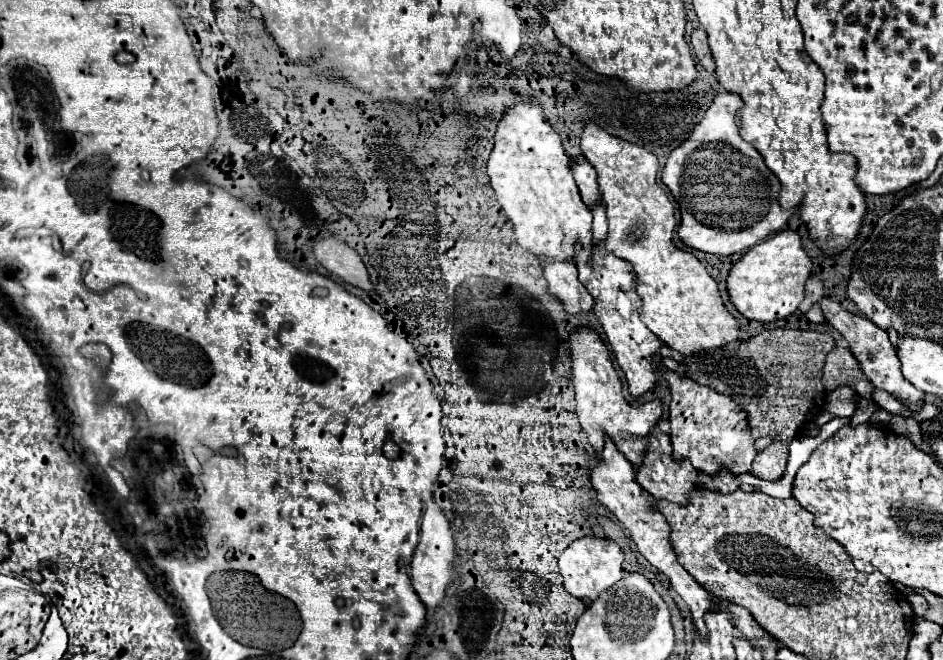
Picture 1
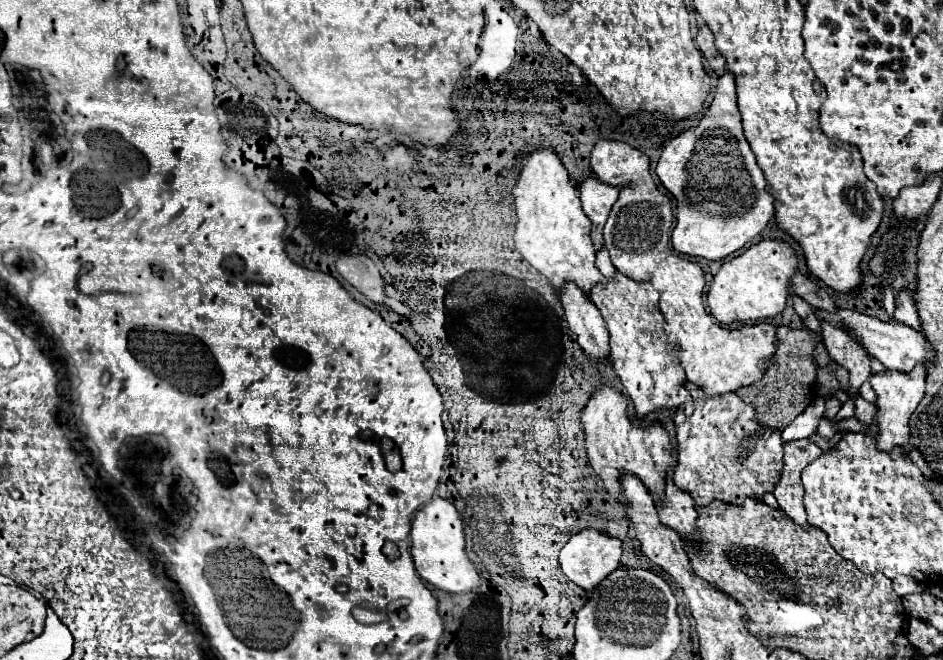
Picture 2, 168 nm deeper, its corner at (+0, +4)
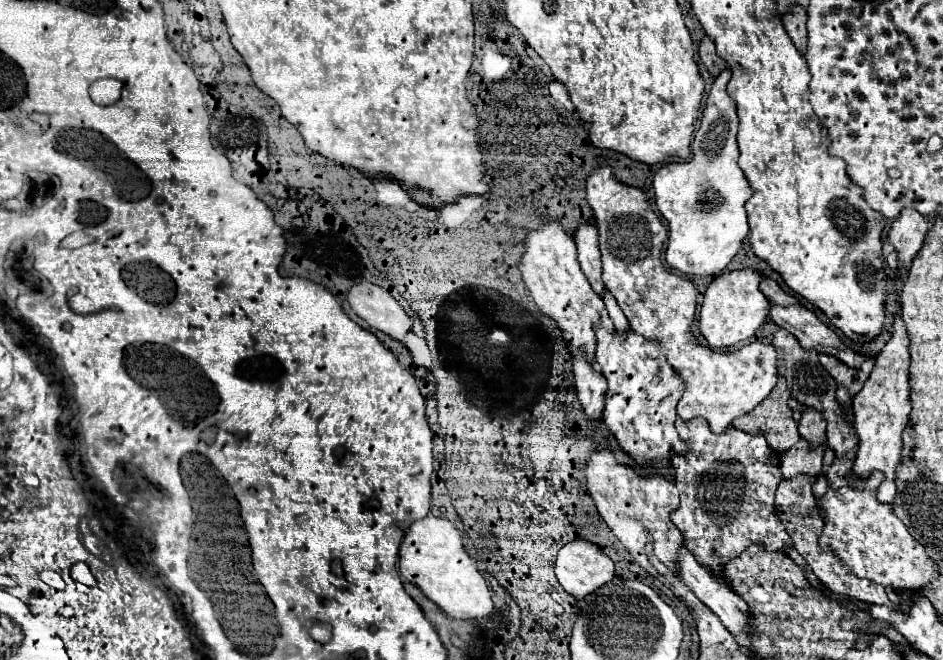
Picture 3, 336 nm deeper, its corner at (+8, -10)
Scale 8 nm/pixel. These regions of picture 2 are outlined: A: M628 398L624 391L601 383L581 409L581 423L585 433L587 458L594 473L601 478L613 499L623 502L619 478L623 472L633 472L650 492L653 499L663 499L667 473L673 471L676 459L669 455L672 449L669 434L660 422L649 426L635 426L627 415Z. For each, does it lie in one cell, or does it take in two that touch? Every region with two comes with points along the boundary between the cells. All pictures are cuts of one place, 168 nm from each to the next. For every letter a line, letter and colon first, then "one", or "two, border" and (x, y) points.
A: one

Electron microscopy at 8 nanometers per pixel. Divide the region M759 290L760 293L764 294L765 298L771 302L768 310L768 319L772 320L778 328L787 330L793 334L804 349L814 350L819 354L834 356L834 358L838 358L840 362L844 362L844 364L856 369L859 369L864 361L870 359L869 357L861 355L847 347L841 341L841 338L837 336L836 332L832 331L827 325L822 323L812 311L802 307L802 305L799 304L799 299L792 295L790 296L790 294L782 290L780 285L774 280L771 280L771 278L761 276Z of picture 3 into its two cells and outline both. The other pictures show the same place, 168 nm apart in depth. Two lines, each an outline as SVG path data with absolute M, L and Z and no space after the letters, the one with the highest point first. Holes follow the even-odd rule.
M761 276L759 283L760 293L764 294L765 298L773 305L789 306L793 304L799 304L799 299L786 291L782 290L779 284L771 278Z
M770 303L768 319L772 320L778 328L793 334L806 350L834 356L840 362L856 369L859 369L864 361L870 359L847 347L836 332L800 304L780 306Z

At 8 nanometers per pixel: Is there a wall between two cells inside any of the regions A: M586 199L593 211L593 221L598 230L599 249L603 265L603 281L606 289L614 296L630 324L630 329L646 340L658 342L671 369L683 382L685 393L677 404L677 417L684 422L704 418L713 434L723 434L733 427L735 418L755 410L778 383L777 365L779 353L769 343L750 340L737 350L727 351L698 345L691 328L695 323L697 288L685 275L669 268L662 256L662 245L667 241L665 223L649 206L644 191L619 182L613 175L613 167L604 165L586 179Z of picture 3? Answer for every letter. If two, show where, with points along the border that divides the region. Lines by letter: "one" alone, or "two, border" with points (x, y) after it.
A: one

